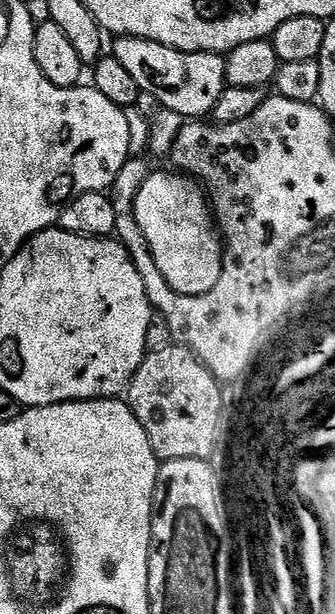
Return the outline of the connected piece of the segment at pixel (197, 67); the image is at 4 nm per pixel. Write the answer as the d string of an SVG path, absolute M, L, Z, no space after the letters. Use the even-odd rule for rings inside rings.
M119 36L114 42L113 57L133 75L140 90L157 96L164 111L172 110L173 113L180 114L183 120L206 119L214 111L217 100L221 100L221 92L228 87L225 72L227 60L224 55L181 52L144 38Z

